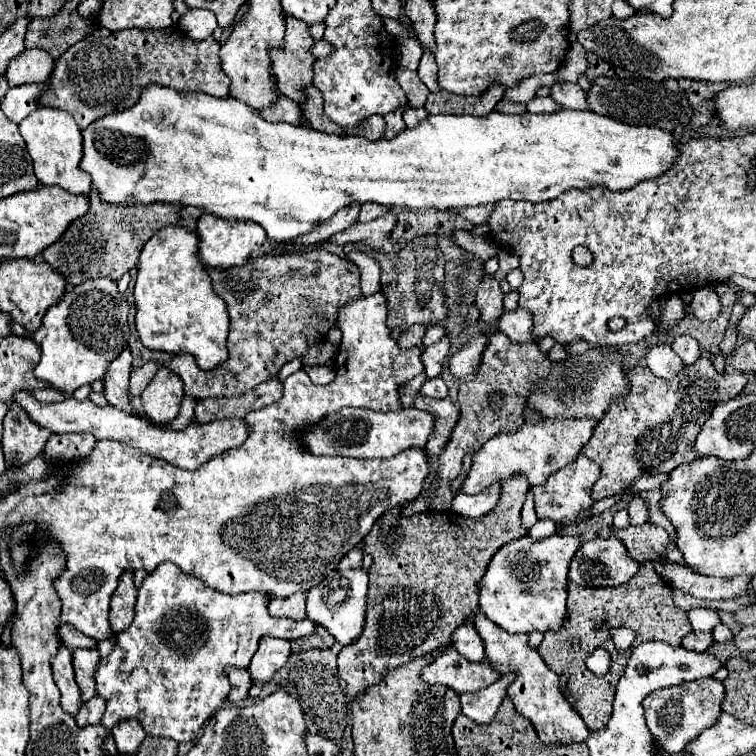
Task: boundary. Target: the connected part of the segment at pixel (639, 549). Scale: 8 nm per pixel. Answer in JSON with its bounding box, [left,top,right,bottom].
[612,523,672,561]

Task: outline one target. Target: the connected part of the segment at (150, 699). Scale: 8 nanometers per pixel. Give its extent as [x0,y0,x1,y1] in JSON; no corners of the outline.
[96,563,316,741]

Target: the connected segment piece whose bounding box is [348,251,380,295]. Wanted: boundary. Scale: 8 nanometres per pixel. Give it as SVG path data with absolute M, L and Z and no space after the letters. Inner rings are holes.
M352 251L348 255L350 261L354 261L360 269L360 275L362 275L362 295L372 295L380 289L380 267L378 263L364 255L364 253L358 253L358 251Z

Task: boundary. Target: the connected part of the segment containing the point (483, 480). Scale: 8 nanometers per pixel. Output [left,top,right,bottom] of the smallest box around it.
[460,419,598,495]

